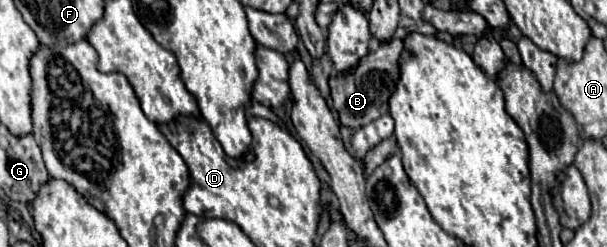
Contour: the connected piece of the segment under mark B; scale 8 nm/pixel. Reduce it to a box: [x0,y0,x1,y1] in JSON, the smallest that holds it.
[329,39,403,129]

